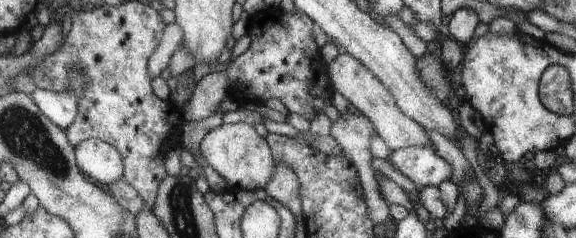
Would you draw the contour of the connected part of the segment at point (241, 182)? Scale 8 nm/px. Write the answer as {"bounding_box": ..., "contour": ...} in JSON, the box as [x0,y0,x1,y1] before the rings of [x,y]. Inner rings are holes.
{"bounding_box":[200,122,278,190],"contour":[[[245,122],[222,124],[214,128],[204,136],[200,149],[203,153],[202,159],[225,179],[230,188],[259,190],[266,187],[278,169],[266,138],[262,139],[254,126]]]}

